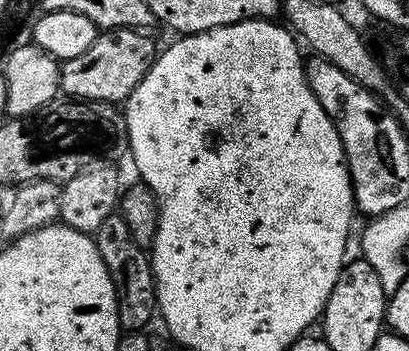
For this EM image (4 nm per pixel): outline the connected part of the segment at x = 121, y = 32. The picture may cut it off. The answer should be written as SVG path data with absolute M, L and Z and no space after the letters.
M138 27L99 32L98 38L92 47L88 47L88 51L84 51L84 55L76 55L76 59L61 62L61 92L67 98L79 101L125 102L140 79L144 79L156 56L154 41L146 33L149 32Z

